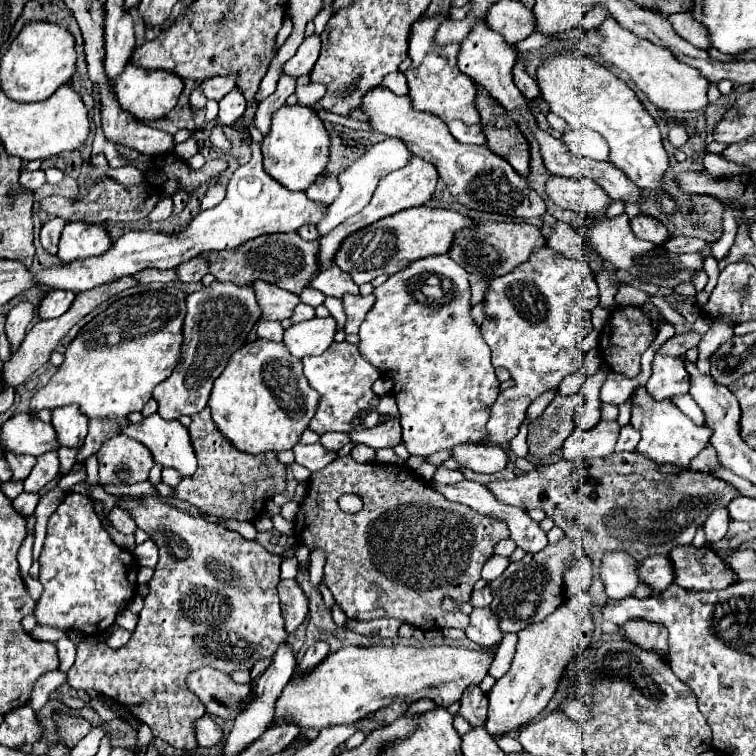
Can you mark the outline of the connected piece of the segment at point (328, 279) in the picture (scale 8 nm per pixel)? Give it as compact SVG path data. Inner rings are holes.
M336 264L330 266L328 270L322 270L310 284L312 288L320 290L326 296L336 296L342 298L342 294L350 292L350 294L358 294L358 286L356 282L350 278L348 272L340 270Z

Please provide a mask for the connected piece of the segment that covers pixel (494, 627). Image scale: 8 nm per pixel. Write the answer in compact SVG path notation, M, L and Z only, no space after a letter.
M488 606L474 608L474 612L470 614L470 626L466 628L466 636L482 648L498 646L498 642L502 640L502 632L496 616Z

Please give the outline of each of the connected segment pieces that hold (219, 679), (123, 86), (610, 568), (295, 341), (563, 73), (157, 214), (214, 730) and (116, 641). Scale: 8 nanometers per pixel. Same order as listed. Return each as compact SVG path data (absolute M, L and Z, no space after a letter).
M214 668L190 672L186 684L204 702L210 714L226 720L234 720L240 714L240 700L244 700L250 690L250 684L236 684L228 674Z
M128 64L128 70L116 78L116 100L120 102L120 108L128 114L132 114L136 120L160 120L164 118L178 102L178 96L182 94L182 78L176 74L168 74L166 70L140 70L136 66Z
M606 552L600 560L600 580L604 582L606 594L614 600L628 598L638 588L640 580L636 576L638 562L626 552Z
M312 318L298 324L292 324L284 330L284 346L292 356L318 356L334 342L336 320L328 318Z
M574 52L548 56L536 70L540 98L550 106L550 112L562 116L572 130L576 126L588 126L596 130L610 146L610 162L620 168L640 190L652 190L658 208L666 216L676 214L674 198L660 186L664 172L670 168L668 152L662 146L660 130L648 110L642 106L630 86L614 76L602 64Z
M164 194L160 196L160 202L154 206L154 210L148 214L150 222L162 222L172 214L172 196Z
M202 716L196 726L196 738L202 748L212 748L222 740L222 728L208 716Z
M114 626L114 628L112 628L112 634L110 634L110 638L108 638L106 644L108 644L110 648L122 648L122 646L130 640L130 636L132 636L132 634L130 634L128 630L124 630L122 626Z

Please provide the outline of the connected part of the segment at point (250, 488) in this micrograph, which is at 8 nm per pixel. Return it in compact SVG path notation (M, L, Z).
M208 408L192 416L188 432L198 458L198 470L196 474L182 478L182 482L176 486L174 498L186 500L192 506L198 506L202 512L220 518L254 520L262 514L264 502L286 488L286 466L276 460L276 452L262 452L252 456L236 450L224 438L224 434L220 434Z

